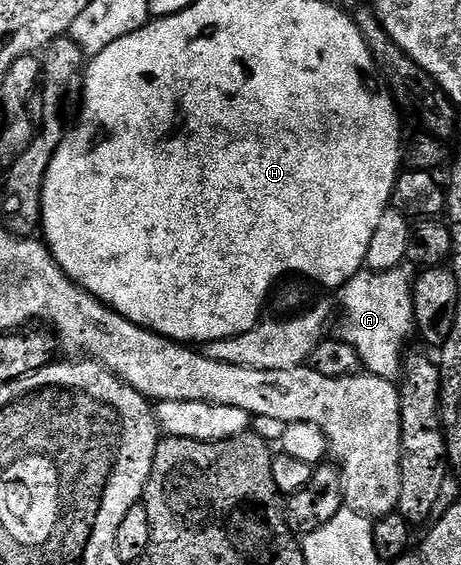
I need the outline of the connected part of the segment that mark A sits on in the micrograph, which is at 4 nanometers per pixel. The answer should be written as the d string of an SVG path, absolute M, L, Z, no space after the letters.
M361 270L340 288L341 319L338 338L351 345L368 374L396 380L403 369L405 343L415 331L412 284L403 271Z

